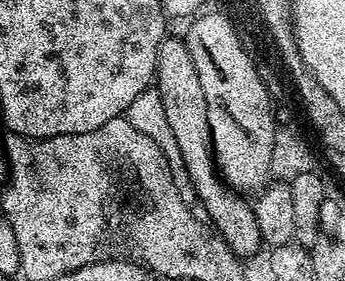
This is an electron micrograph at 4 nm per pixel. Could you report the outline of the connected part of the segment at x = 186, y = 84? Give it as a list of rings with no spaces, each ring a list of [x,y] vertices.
[[[166,38],[161,41],[157,55],[155,92],[156,88],[157,96],[161,99],[161,112],[165,115],[165,124],[173,131],[177,152],[185,163],[185,172],[189,175],[202,206],[205,207],[204,215],[208,223],[237,257],[247,258],[259,250],[262,251],[261,235],[255,222],[252,203],[225,183],[217,167],[213,155],[213,135],[209,133],[207,98],[203,98],[203,82],[199,82],[199,70],[195,70],[195,62],[184,39]]]

